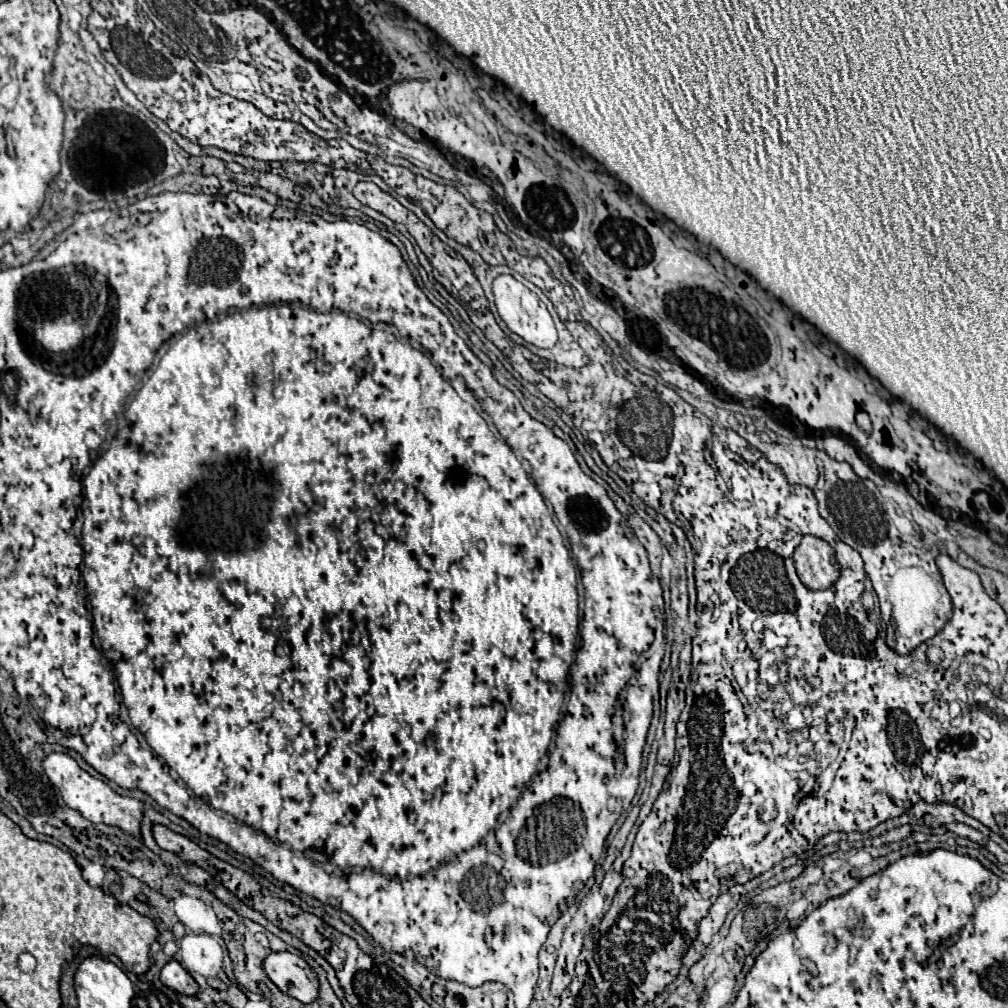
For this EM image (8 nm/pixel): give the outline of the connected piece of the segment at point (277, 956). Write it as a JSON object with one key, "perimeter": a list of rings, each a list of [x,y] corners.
{"perimeter":[[[272,952],[264,960],[264,970],[268,978],[288,996],[310,1004],[318,998],[320,982],[312,966],[290,952]]]}

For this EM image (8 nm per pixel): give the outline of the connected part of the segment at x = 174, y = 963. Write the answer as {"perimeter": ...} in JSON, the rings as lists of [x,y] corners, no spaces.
{"perimeter":[[[170,960],[164,968],[162,968],[162,974],[160,974],[160,980],[162,984],[166,984],[168,988],[180,992],[180,994],[186,994],[186,996],[196,996],[198,992],[198,984],[196,980],[190,976],[190,972],[186,972],[182,968],[182,964],[178,960]]]}

